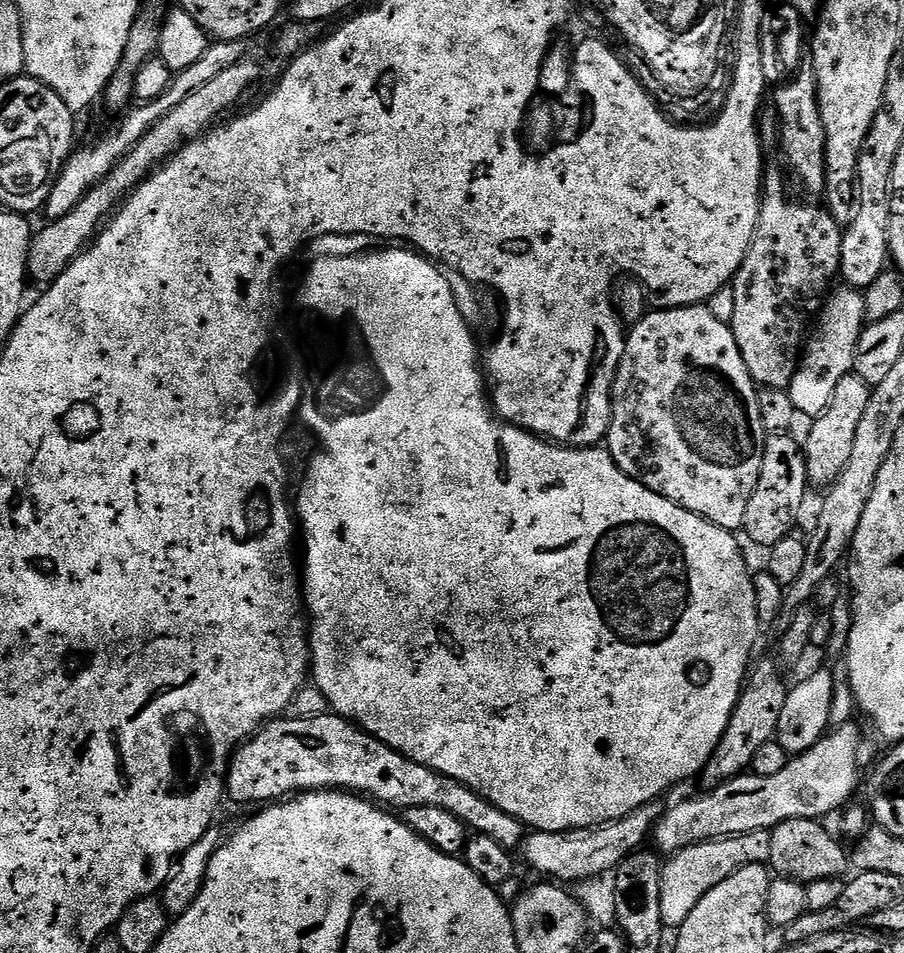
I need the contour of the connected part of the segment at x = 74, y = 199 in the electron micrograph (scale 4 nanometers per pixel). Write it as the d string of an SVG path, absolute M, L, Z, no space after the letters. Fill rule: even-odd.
M217 40L211 43L206 50L206 54L202 54L202 58L198 58L198 62L194 62L191 66L186 66L186 70L173 75L172 80L166 86L166 94L162 94L159 98L154 98L153 100L133 103L119 117L119 120L121 119L120 128L110 129L101 140L93 142L92 148L77 147L72 155L65 160L63 168L60 169L59 176L52 182L52 193L48 196L46 203L47 219L49 221L61 220L63 216L70 214L70 210L74 210L74 206L78 206L80 199L91 188L95 188L100 181L105 180L115 170L116 163L162 117L170 114L170 110L174 110L174 106L178 106L178 102L190 98L190 94L194 94L194 90L206 86L206 82L211 82L214 78L218 78L218 74L230 70L230 66L234 66L239 60L245 59L249 55L248 46L250 46L248 40Z

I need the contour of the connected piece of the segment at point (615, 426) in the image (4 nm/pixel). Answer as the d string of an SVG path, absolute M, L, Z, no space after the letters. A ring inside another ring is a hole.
M708 307L665 308L655 311L649 311L639 321L633 323L630 328L632 333L629 336L627 333L624 340L624 353L612 383L612 421L606 437L608 453L627 476L654 490L654 494L706 518L711 524L716 524L727 532L739 533L744 527L746 506L750 506L754 486L758 486L758 474L762 470L762 454L766 439L762 414L758 414L758 385L753 380L750 370L746 370L746 362L742 362L742 350L738 350L738 342L734 342L731 327L718 322L718 318L710 314Z

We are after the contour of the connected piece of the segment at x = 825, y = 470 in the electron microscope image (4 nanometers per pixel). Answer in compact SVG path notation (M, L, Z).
M855 374L841 375L832 385L832 397L823 412L811 421L808 428L808 441L803 441L804 456L808 460L808 479L813 485L831 486L842 474L846 462L854 447L854 434L858 431L858 422L870 402L872 388L863 378Z

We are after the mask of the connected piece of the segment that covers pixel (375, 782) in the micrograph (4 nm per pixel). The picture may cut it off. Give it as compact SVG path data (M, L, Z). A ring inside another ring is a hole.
M288 714L283 718L270 720L239 745L232 753L232 759L228 761L226 796L229 801L232 799L236 804L264 806L269 802L283 801L293 794L315 790L347 790L353 794L367 794L373 801L392 810L403 810L414 806L438 806L442 810L450 810L473 833L494 838L498 846L509 850L519 849L526 835L526 825L521 820L506 814L506 810L498 810L498 806L494 806L486 798L470 790L470 786L446 774L436 772L433 768L407 760L398 750L386 746L386 742L365 732L359 724L335 714L308 717Z

